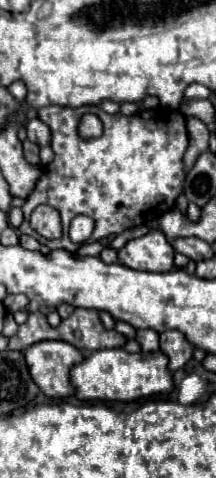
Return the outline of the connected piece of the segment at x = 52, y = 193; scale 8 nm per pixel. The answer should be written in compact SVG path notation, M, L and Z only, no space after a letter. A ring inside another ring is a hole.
M46 105L38 109L38 119L50 127L50 147L54 151L54 161L44 167L36 187L26 197L26 203L22 207L24 223L18 227L20 233L32 235L50 249L64 247L76 253L82 243L72 243L68 237L68 225L76 215L88 215L94 219L96 227L92 237L88 239L88 243L92 243L158 219L160 215L164 215L164 211L170 211L174 207L184 183L182 155L188 147L186 117L180 111L160 107L126 117L122 113L104 113L96 105L92 105L90 109ZM86 113L94 113L102 121L104 131L100 137L80 137L78 123ZM38 205L50 205L60 213L64 227L64 237L60 241L44 239L30 227L30 215Z

